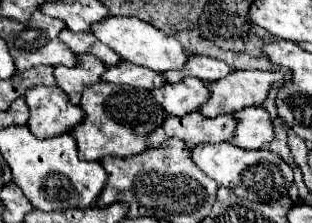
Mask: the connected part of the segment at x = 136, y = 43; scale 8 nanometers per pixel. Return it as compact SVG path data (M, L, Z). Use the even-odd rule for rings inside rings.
M110 16L96 24L92 24L90 30L100 42L104 42L108 48L112 48L122 60L128 60L132 64L156 70L156 72L168 72L168 70L180 70L184 68L188 54L182 48L182 44L174 36L166 36L158 28L152 28L148 22L142 22L138 18L128 16Z

